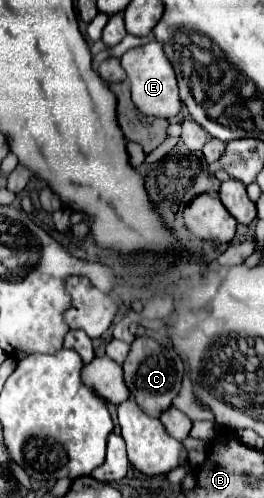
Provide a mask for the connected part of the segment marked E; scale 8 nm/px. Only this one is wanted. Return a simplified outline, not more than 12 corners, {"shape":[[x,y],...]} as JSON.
{"shape":[[158,41],[122,55],[132,101],[172,119],[182,101]]}

